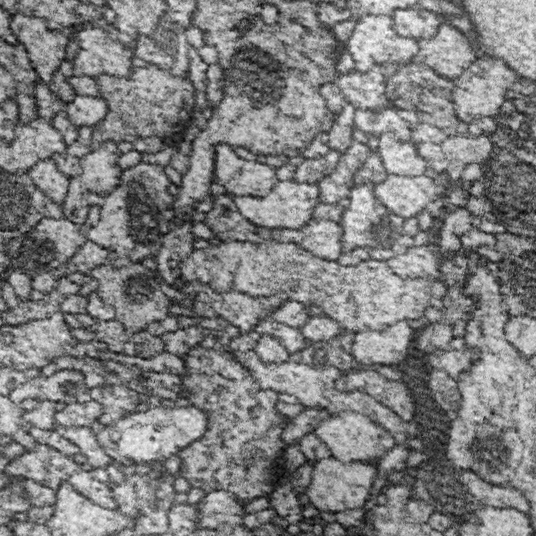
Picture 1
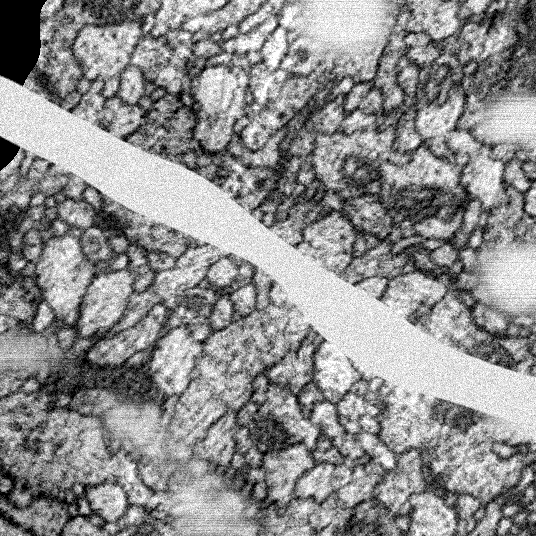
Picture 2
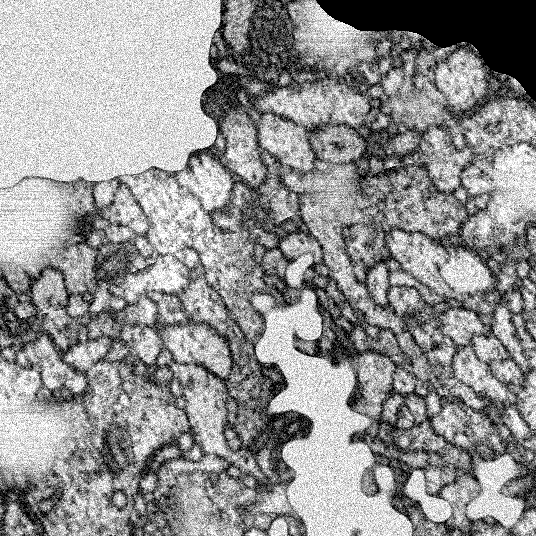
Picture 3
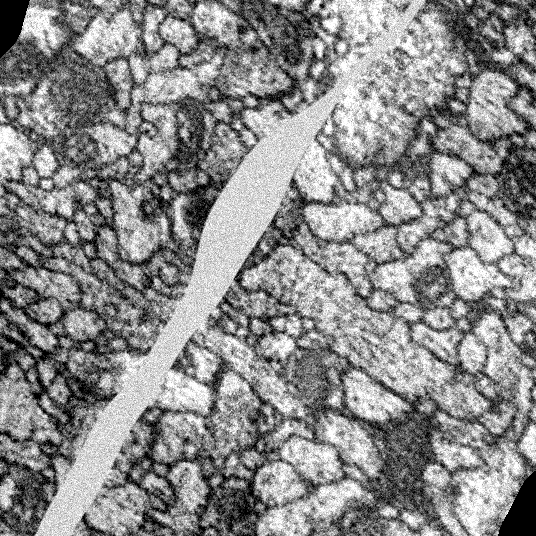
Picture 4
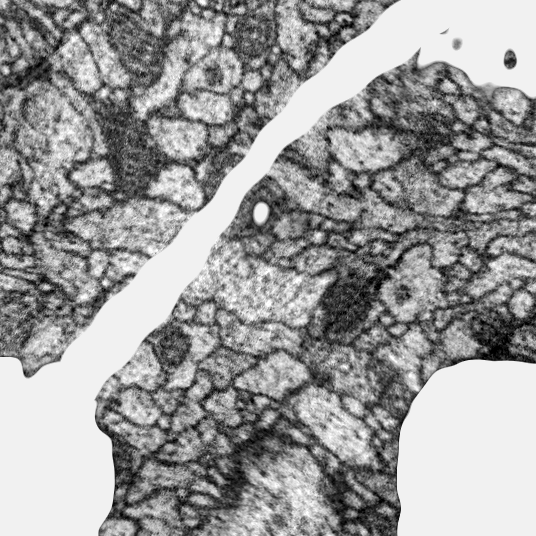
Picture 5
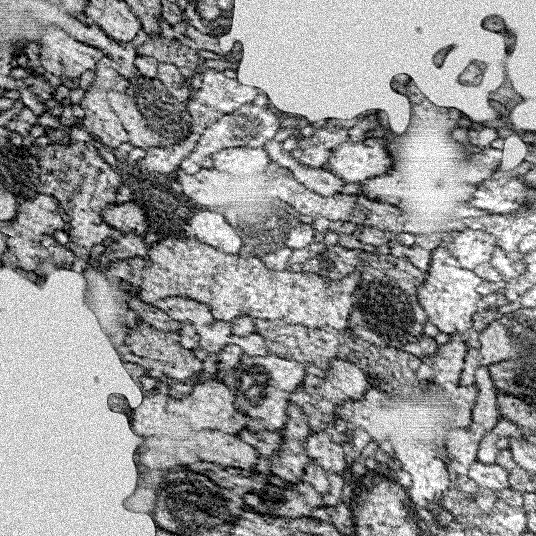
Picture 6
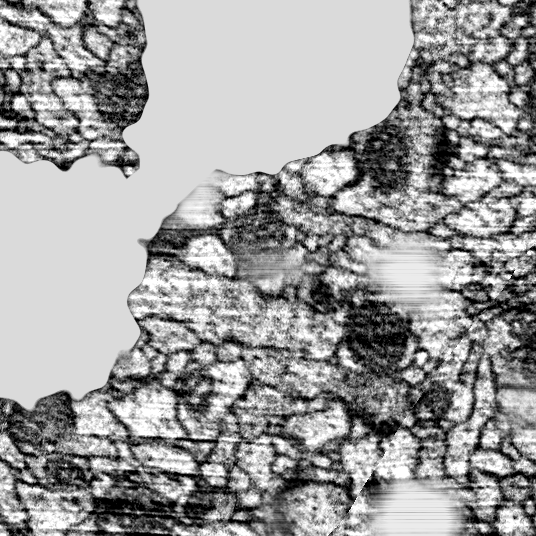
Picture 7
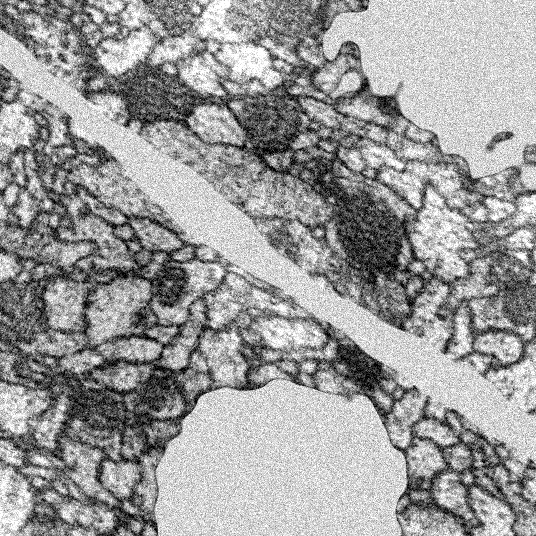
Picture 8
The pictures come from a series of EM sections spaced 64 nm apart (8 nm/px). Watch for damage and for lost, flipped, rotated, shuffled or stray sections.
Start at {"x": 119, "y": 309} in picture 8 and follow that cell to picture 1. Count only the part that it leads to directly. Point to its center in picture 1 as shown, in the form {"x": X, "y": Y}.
{"x": 404, "y": 196}

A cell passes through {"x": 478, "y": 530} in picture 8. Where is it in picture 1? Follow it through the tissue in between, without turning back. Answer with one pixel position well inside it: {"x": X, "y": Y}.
{"x": 46, "y": 48}

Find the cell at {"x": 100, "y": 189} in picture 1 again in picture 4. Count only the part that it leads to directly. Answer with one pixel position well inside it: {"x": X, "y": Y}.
{"x": 172, "y": 85}

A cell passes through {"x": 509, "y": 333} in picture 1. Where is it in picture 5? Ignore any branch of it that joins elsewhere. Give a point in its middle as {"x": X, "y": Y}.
{"x": 21, "y": 214}

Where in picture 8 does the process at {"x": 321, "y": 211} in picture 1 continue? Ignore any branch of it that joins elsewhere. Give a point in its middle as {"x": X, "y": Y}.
{"x": 238, "y": 294}

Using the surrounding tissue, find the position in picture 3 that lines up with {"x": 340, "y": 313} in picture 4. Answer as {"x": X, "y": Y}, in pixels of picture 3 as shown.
{"x": 227, "y": 259}

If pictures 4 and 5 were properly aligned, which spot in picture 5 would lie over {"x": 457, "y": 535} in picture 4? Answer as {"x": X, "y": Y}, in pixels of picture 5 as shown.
{"x": 73, "y": 91}

